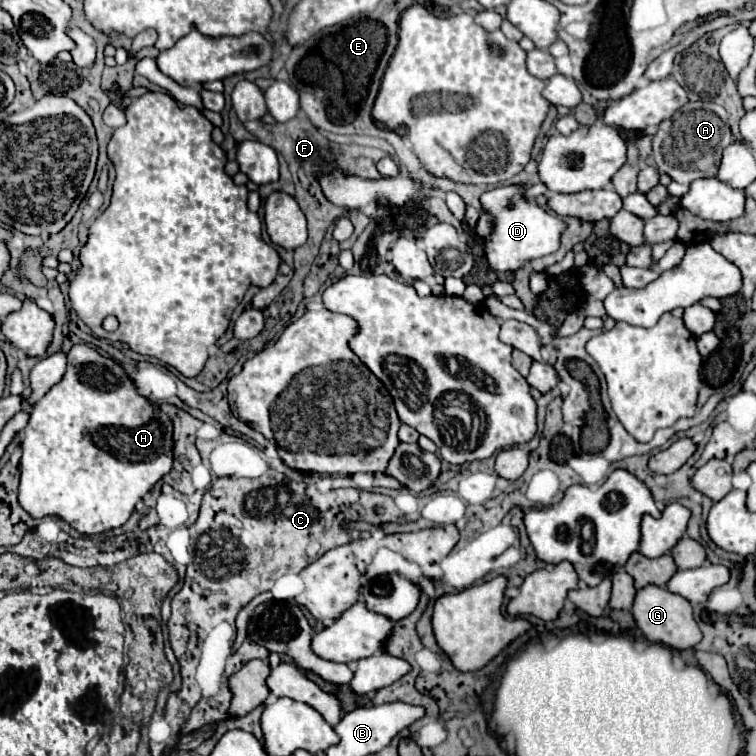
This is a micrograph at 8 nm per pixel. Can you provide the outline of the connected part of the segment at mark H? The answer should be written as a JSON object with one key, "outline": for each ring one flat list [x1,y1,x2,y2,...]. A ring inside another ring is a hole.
{"outline":[[76,344,72,346,72,350,68,352,68,370,64,374,64,380,60,384,56,384,30,412,30,420,26,424,26,428,22,430,22,458,20,458,20,506,34,518,44,518,44,516,60,516,62,520,66,520,72,528,76,528,80,534,86,536,94,536,94,534,102,534,106,530,118,528,122,526,130,514,134,512,136,502,160,480,164,478,170,468,172,468,172,450,174,450,174,440,172,440,172,420,168,414,164,414,158,406,150,404,142,394,138,394,134,382,130,380,130,376,124,372,122,364,118,364,114,358,110,356,102,356,98,354,94,348,84,346,84,344]]}

